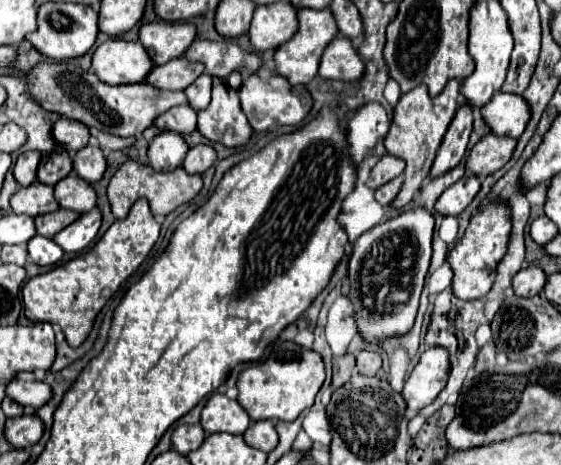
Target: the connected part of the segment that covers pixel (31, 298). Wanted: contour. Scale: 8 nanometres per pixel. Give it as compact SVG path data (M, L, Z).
M139 198L125 220L115 220L113 226L99 238L99 242L83 256L69 260L63 266L53 268L47 274L31 278L23 288L25 316L31 322L59 324L67 336L69 346L77 348L89 336L93 322L107 300L117 292L139 264L147 258L161 232L161 224L153 218L147 198Z

